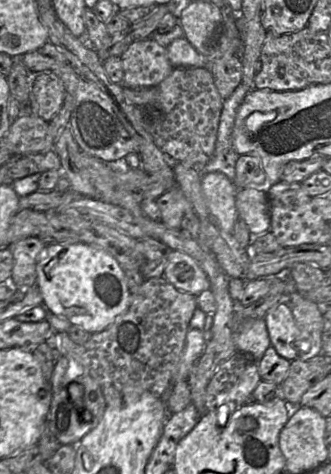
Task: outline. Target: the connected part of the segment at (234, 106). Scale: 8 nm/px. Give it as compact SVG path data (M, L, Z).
M241 82L234 92L224 100L221 112L215 151L200 174L209 172L221 172L234 183L235 164L239 154L233 147L232 133L238 108L244 97L252 90L252 87Z

